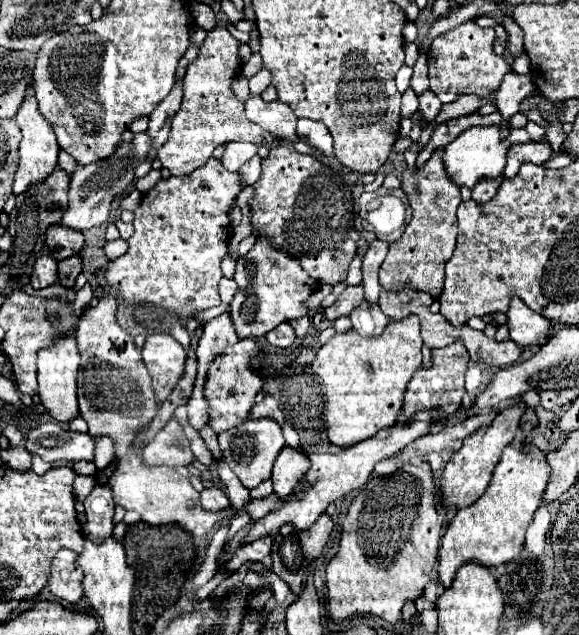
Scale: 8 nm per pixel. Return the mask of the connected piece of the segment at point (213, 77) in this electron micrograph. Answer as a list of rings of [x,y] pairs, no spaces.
[[[216,26],[208,32],[206,40],[200,46],[200,56],[188,66],[184,78],[184,96],[182,106],[172,120],[170,138],[158,150],[158,160],[164,168],[170,170],[172,176],[190,174],[200,168],[214,152],[214,148],[228,144],[228,142],[252,142],[272,144],[278,140],[272,132],[262,130],[258,124],[250,122],[244,114],[244,104],[232,92],[232,78],[240,74],[240,60],[238,60],[240,42],[228,34],[226,28]]]

